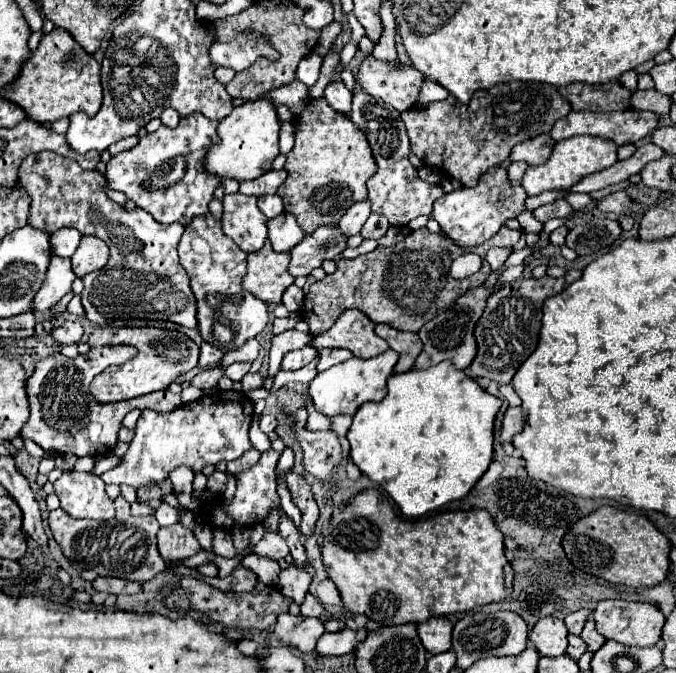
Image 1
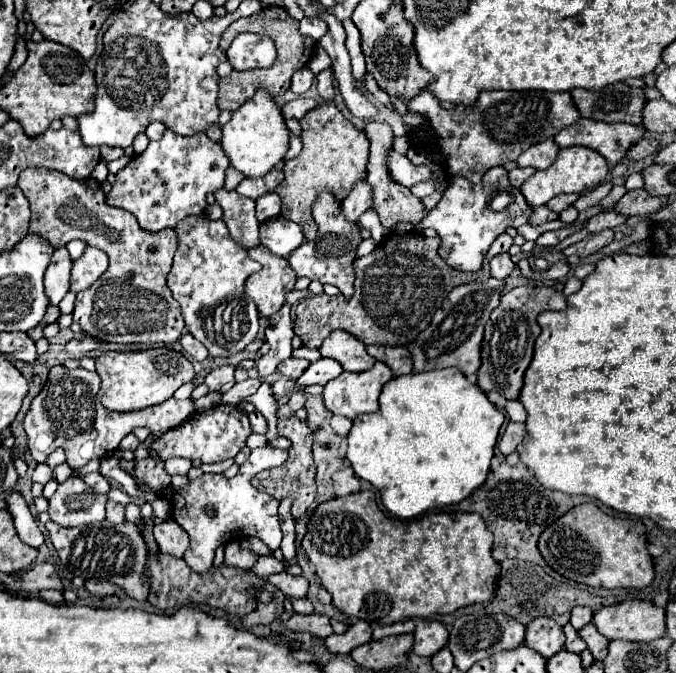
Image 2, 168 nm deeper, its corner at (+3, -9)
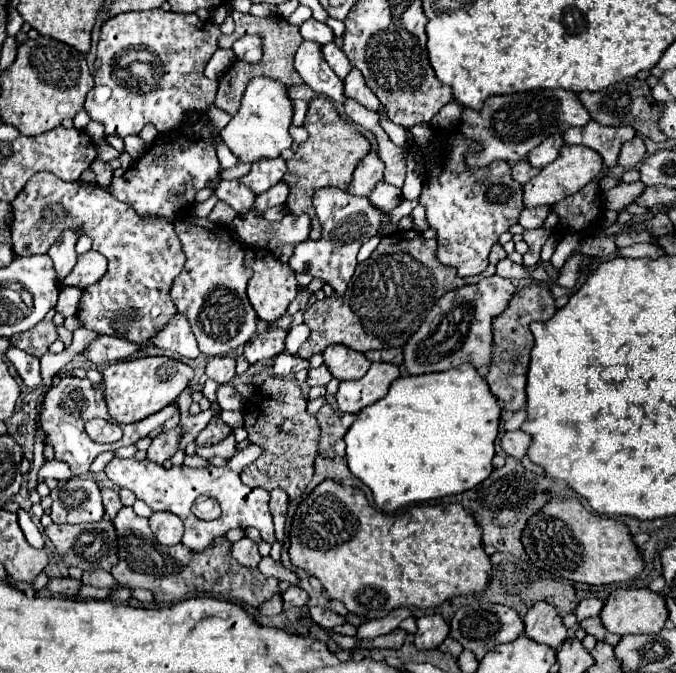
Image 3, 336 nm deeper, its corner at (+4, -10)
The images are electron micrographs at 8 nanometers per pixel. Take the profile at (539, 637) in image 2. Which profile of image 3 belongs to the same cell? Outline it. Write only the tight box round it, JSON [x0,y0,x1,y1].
[524,602,568,648]

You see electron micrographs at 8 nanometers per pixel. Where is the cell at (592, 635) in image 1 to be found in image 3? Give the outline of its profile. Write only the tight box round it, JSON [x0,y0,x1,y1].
[580,616,620,646]

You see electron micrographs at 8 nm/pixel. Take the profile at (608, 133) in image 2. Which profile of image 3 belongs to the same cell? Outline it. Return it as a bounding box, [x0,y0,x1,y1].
[564,120,636,166]

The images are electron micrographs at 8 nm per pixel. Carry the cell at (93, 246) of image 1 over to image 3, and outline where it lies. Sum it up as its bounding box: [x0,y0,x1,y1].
[62,250,106,288]

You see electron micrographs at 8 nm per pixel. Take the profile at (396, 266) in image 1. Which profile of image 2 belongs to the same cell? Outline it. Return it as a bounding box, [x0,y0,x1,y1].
[295,233,513,349]

